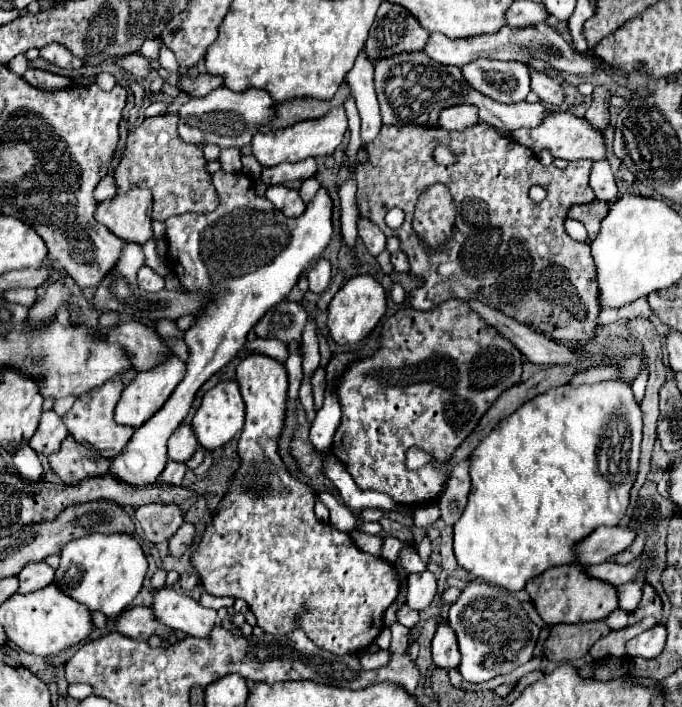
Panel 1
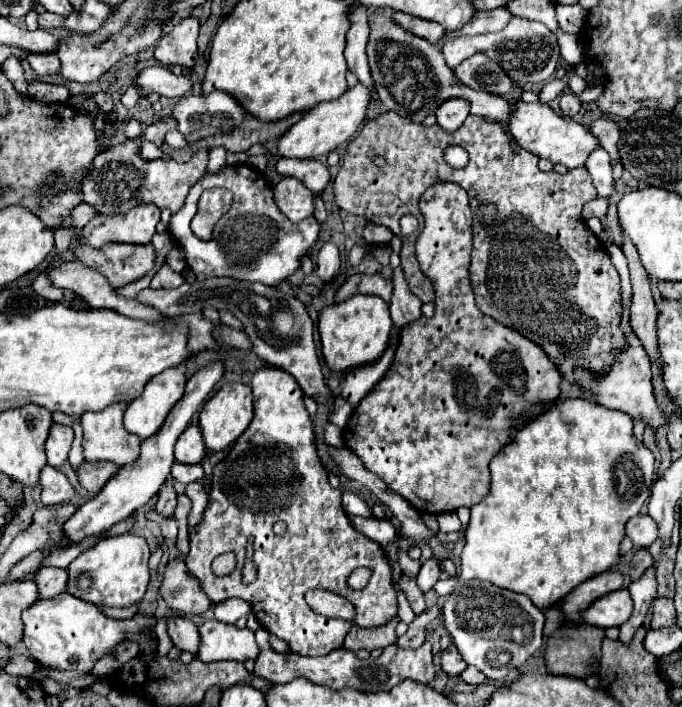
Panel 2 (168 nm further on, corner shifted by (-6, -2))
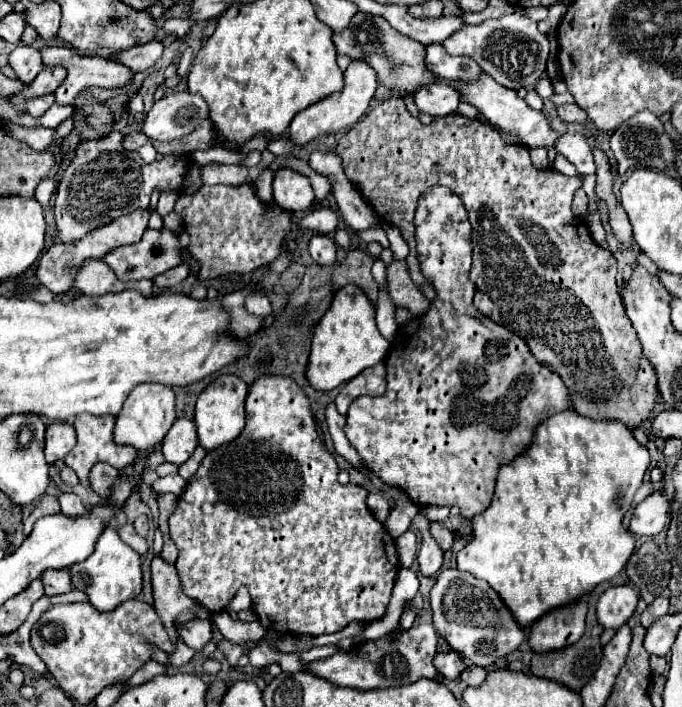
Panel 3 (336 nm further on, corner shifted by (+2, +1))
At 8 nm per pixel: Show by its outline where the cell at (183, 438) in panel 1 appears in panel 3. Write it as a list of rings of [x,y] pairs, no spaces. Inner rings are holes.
[[[177,419],[171,427],[171,431],[163,439],[163,457],[169,463],[183,465],[199,445],[197,441],[197,429],[195,423],[189,419]]]

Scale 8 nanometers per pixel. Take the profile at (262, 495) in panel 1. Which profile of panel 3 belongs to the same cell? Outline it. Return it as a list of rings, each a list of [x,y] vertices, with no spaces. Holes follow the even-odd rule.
[[[261,375],[249,387],[245,411],[247,411],[245,431],[237,439],[233,439],[231,443],[225,443],[213,451],[207,451],[195,477],[187,483],[183,495],[179,497],[179,503],[173,511],[173,515],[169,517],[169,533],[171,533],[173,543],[179,549],[179,559],[177,559],[175,567],[177,567],[183,591],[191,599],[201,603],[209,613],[219,613],[233,599],[237,589],[241,585],[245,585],[251,593],[253,613],[257,615],[257,621],[261,623],[261,627],[267,631],[277,631],[281,635],[293,633],[293,635],[319,637],[325,633],[337,633],[343,627],[347,627],[351,621],[371,621],[371,619],[383,617],[387,607],[389,607],[389,601],[391,601],[395,575],[399,573],[399,559],[397,559],[397,551],[395,551],[395,541],[389,537],[387,529],[367,509],[367,505],[365,505],[367,489],[363,489],[359,485],[351,485],[351,483],[341,485],[337,481],[337,475],[339,475],[337,467],[339,465],[335,463],[331,453],[323,447],[323,443],[315,431],[315,419],[313,419],[313,411],[311,411],[307,395],[289,377]]]

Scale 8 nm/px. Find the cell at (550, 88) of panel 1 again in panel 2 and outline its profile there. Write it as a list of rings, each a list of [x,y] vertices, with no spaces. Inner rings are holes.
[[[565,94],[565,96],[559,98],[559,106],[561,106],[563,116],[569,116],[571,118],[571,116],[575,116],[579,112],[581,102],[579,102],[579,98],[575,94]]]

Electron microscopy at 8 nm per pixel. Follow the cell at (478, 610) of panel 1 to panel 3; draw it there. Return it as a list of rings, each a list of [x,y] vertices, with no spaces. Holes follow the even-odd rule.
[[[455,567],[441,569],[431,589],[433,625],[451,645],[453,651],[465,655],[473,665],[493,667],[497,659],[505,659],[527,639],[525,629],[515,621],[503,599],[481,579]]]

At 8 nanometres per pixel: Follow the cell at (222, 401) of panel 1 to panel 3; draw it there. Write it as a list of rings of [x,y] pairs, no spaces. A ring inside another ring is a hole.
[[[221,375],[217,377],[197,399],[195,405],[195,425],[199,435],[199,445],[203,449],[215,449],[223,443],[233,441],[245,427],[245,397],[247,383],[237,375]]]

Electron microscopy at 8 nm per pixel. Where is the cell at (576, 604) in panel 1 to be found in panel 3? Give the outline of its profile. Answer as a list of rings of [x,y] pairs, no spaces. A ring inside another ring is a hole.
[[[609,587],[597,601],[597,621],[601,627],[619,629],[629,621],[639,601],[639,593],[629,587]]]

